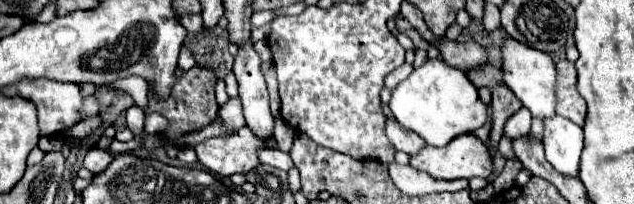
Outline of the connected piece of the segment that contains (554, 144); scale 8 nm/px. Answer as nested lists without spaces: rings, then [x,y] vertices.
[[[555,116],[553,120],[545,120],[543,146],[547,160],[555,170],[571,178],[579,176],[583,130],[577,124],[561,116]]]

